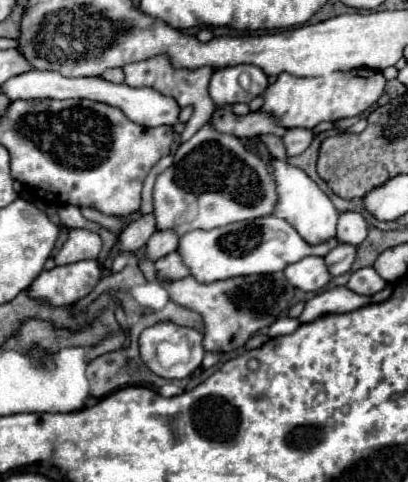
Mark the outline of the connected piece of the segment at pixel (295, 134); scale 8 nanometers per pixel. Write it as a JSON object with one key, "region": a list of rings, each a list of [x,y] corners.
{"region":[[[292,128],[288,130],[282,140],[284,140],[284,148],[286,148],[286,156],[298,156],[300,152],[304,152],[308,148],[308,144],[312,142],[312,130],[302,130],[302,128]]]}

